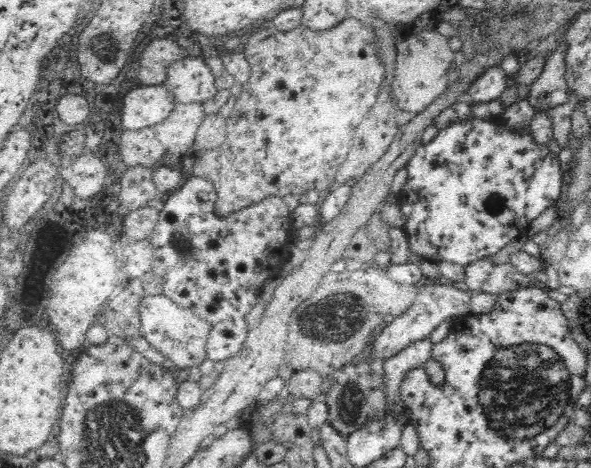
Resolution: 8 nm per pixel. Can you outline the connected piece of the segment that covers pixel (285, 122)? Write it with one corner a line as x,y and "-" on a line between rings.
347,17
337,26
324,31
313,31
303,24
295,27
292,31
280,31
269,25
269,30
262,29
249,36
249,40
242,47
242,53
245,54
253,74
249,78
249,82
243,84
241,94
236,98
233,112
223,121
226,127
226,139
214,149
199,150
203,156
199,154
194,159
194,163
191,163
192,176
205,178
213,183
217,193
217,214
226,217
231,212
237,212
245,206
251,206
251,204
270,196
284,197
292,202
299,196
305,196
305,192
319,192
321,198
324,198
327,193
336,187
333,178
339,166
347,158
347,152
353,144
351,134
354,134
353,130
359,126
363,116
377,102
377,96
379,96
379,90
381,90
381,84
383,84
383,78
385,78
385,66
383,66
381,58
377,56
379,46
377,46
375,32
380,32
377,25
366,25
354,17

